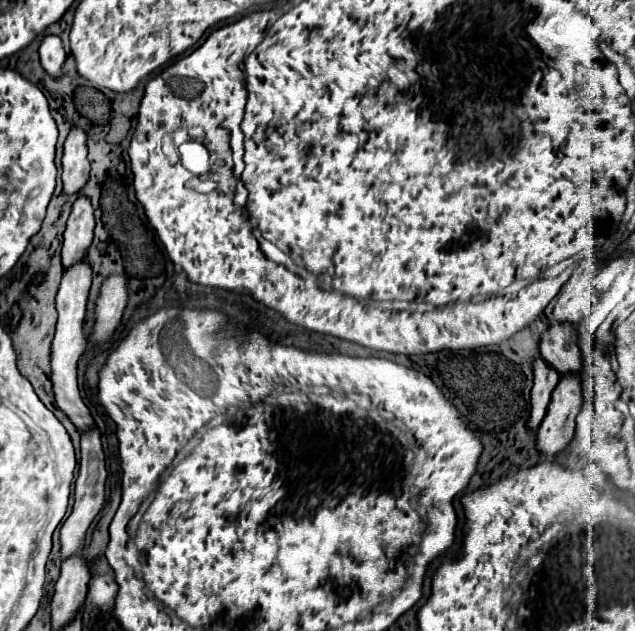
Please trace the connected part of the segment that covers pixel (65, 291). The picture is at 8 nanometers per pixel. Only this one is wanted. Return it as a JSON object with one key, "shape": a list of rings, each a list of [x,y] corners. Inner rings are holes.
{"shape":[[[79,263],[73,265],[63,273],[61,287],[57,293],[57,331],[51,343],[51,383],[53,383],[53,393],[55,393],[55,405],[69,417],[69,421],[77,427],[77,431],[83,435],[95,427],[95,421],[81,401],[79,387],[77,387],[77,361],[81,353],[87,347],[87,333],[83,329],[85,315],[87,315],[87,297],[89,297],[89,287],[91,287],[91,267],[89,263]]]}

